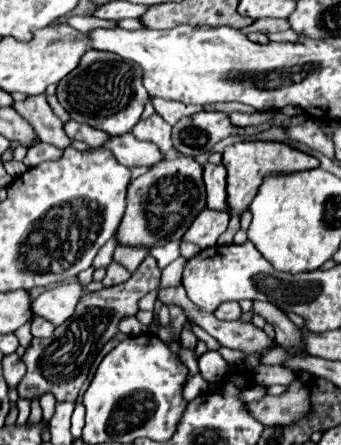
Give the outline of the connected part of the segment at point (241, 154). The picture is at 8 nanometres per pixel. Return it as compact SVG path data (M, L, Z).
M239 142L239 144L225 148L223 166L227 168L227 204L229 204L231 212L241 214L249 208L249 204L255 198L257 188L263 184L265 176L313 170L319 166L319 160L313 156L307 156L299 150L293 150L287 144L279 144L279 142Z

